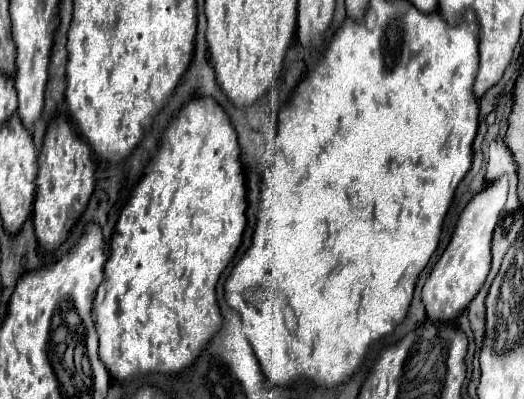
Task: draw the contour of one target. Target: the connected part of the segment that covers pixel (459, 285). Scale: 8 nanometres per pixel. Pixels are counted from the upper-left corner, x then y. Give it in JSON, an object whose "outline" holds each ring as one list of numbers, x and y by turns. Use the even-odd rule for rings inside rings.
{"outline":[[501,178,497,182,491,182,483,192,475,194,471,202,465,206,465,210,461,212,453,238,447,250,443,252,443,256,439,258,439,262,435,264,435,268,431,270,421,292,421,302,427,310,429,320,445,322,445,324,457,320,481,290,491,266,493,230,497,226,499,212,503,210,505,200,507,200,507,180]]}

